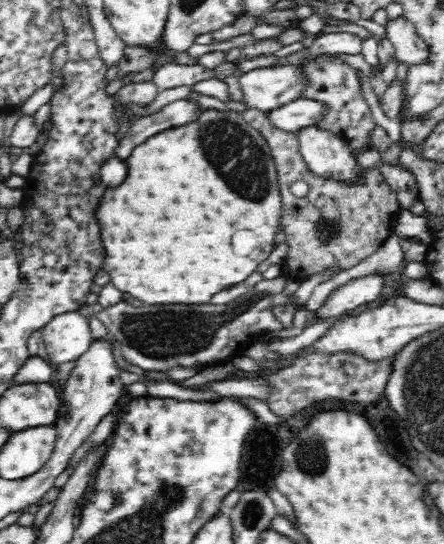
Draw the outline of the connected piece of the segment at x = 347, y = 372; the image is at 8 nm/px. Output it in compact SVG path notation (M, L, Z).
M312 351L298 355L289 367L266 374L270 395L266 400L272 413L290 417L302 413L308 407L316 407L316 403L350 403L350 405L368 405L378 395L384 395L385 385L393 372L392 357L384 357L380 361L365 359L353 351Z

